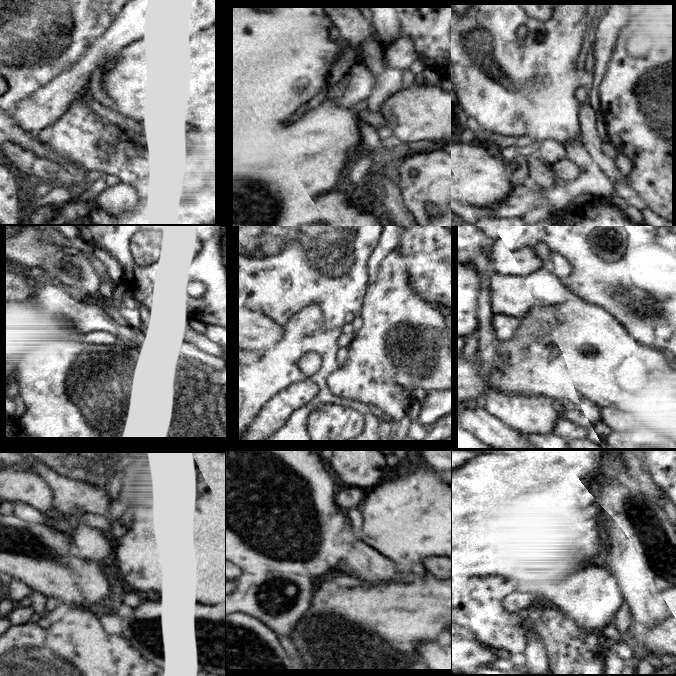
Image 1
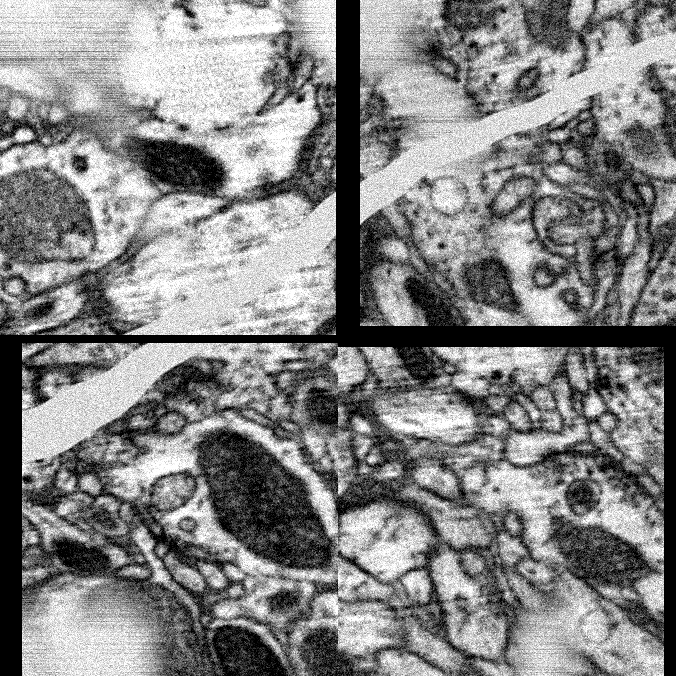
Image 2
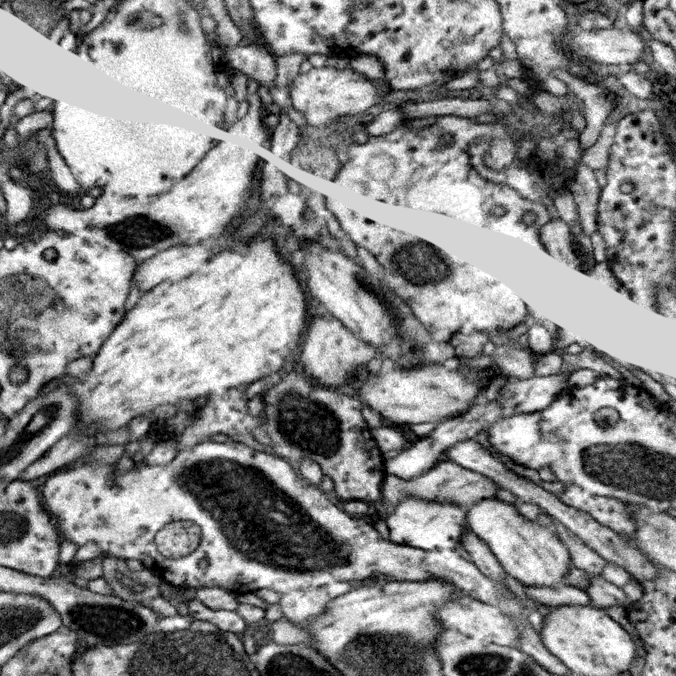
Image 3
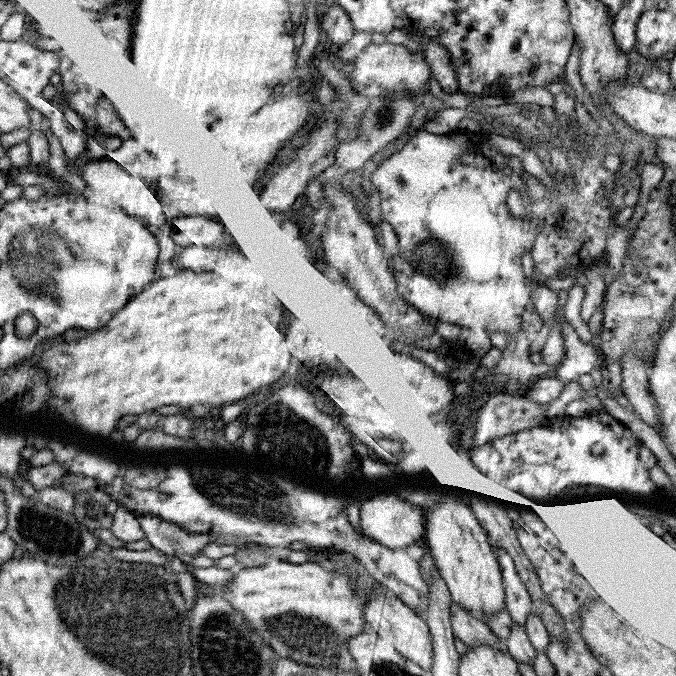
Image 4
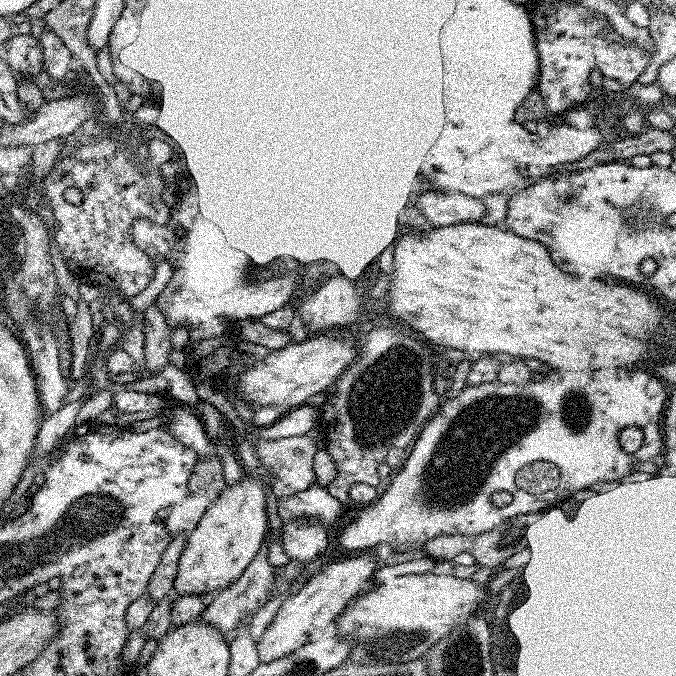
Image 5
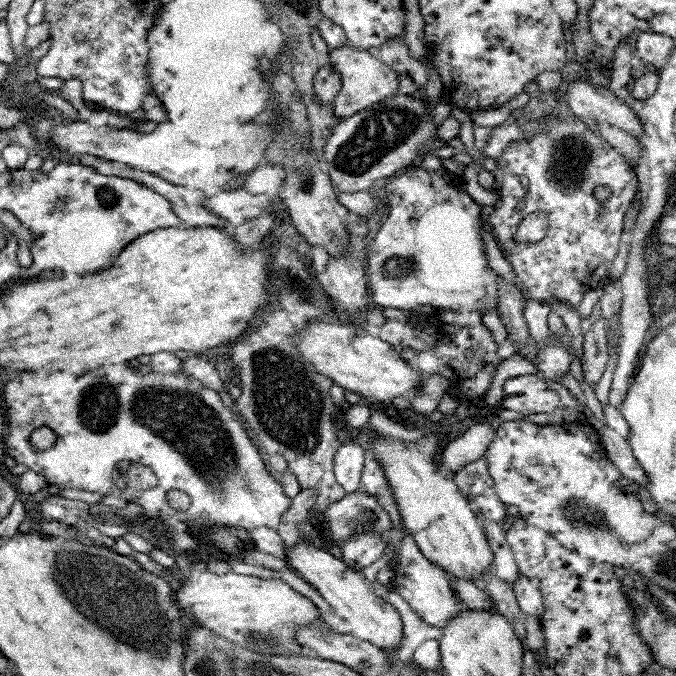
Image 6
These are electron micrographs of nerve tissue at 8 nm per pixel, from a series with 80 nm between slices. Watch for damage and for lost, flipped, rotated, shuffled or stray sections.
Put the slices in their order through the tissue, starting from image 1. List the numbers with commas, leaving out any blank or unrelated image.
1, 2, 3, 4, 5, 6

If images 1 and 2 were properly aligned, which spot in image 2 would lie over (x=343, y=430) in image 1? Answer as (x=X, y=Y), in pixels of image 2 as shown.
(x=576, y=229)

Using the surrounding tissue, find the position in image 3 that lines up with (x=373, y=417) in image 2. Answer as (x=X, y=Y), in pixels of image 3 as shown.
(x=386, y=412)

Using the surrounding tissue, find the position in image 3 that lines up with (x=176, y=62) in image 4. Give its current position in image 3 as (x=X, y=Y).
(x=106, y=141)

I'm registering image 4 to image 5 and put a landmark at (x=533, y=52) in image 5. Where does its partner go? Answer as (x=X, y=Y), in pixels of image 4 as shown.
(x=142, y=36)

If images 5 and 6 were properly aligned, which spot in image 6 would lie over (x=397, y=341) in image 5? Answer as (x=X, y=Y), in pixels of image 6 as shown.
(x=278, y=341)

